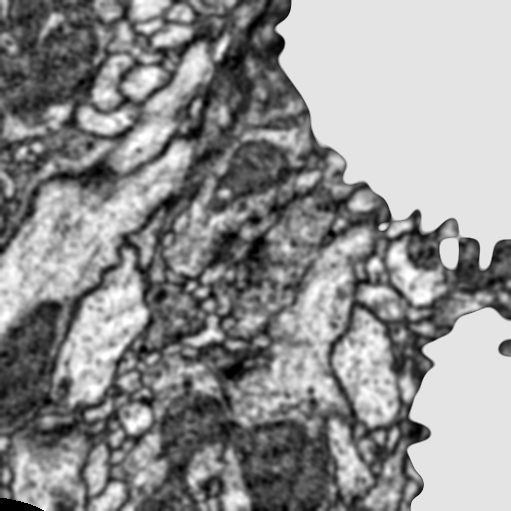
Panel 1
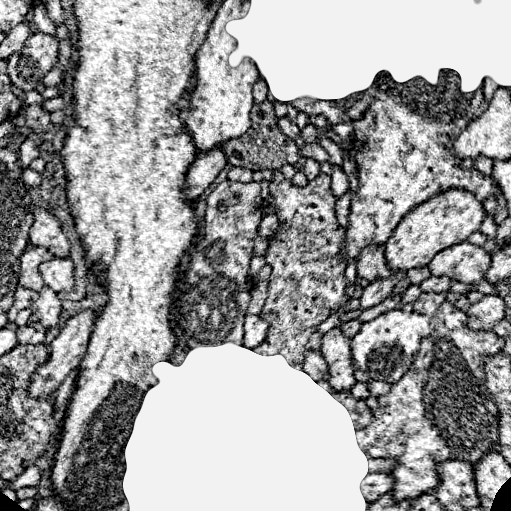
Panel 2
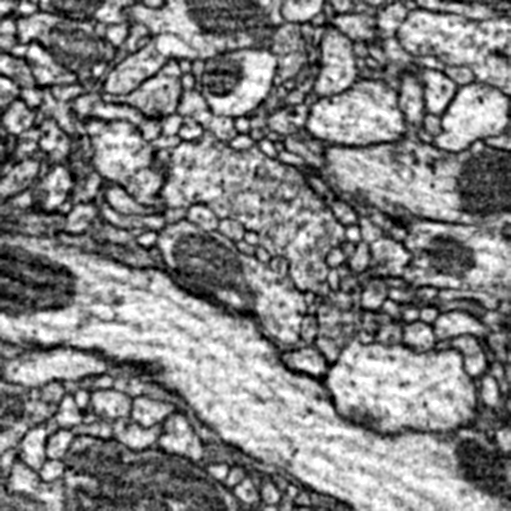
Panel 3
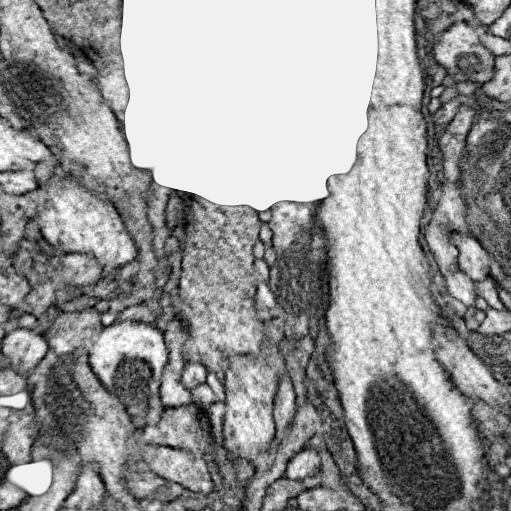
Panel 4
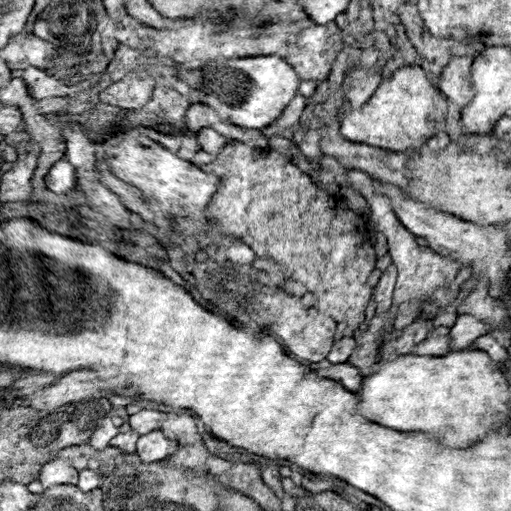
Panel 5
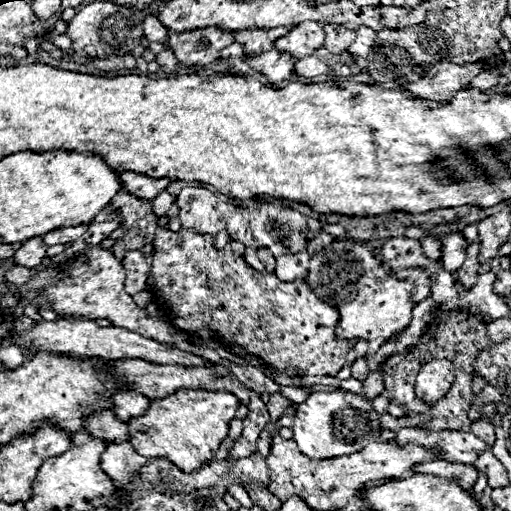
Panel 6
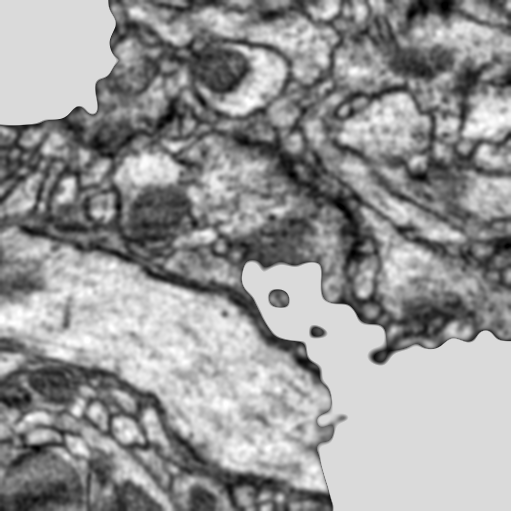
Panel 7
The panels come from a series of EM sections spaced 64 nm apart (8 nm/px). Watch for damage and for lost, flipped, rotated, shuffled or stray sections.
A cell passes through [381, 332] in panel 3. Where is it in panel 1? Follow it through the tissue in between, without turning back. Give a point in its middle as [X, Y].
[128, 361]

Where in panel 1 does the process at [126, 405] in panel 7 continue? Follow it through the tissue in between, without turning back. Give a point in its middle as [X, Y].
[172, 36]

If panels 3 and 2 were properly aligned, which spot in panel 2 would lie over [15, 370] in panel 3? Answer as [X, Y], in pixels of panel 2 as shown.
[38, 393]

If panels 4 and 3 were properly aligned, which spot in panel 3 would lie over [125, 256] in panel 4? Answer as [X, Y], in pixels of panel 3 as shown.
[315, 124]

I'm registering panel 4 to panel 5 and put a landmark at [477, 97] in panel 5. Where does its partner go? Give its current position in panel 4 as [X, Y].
[18, 153]

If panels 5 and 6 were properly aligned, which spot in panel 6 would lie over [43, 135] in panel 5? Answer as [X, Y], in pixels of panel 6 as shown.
[483, 296]

